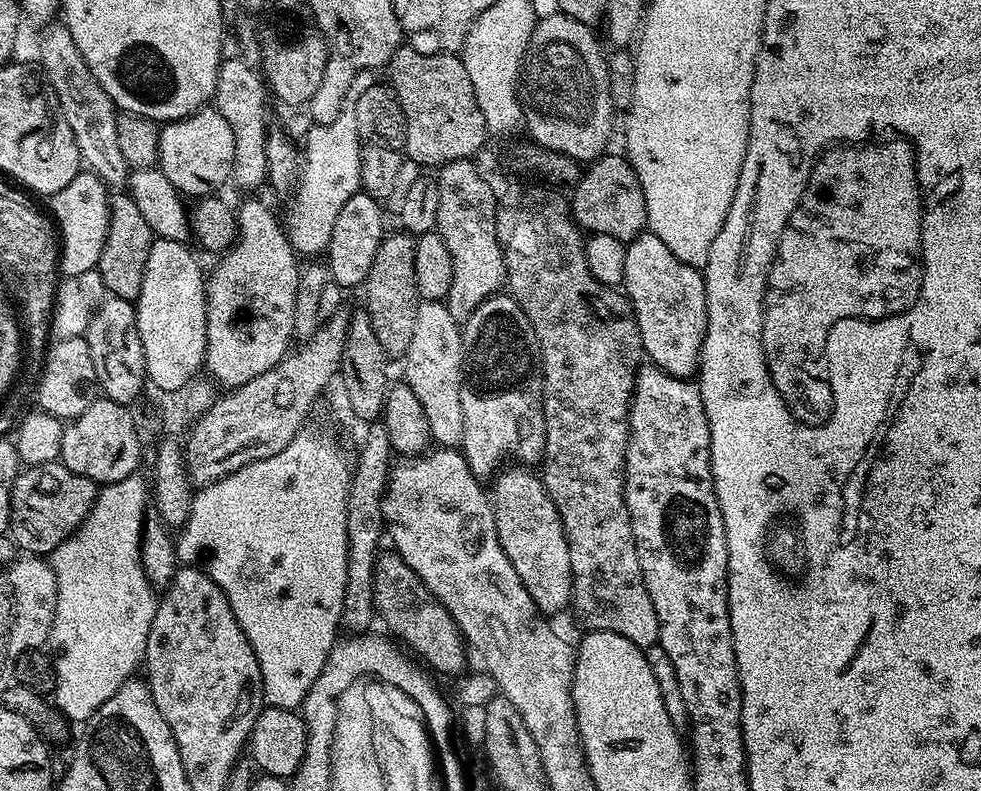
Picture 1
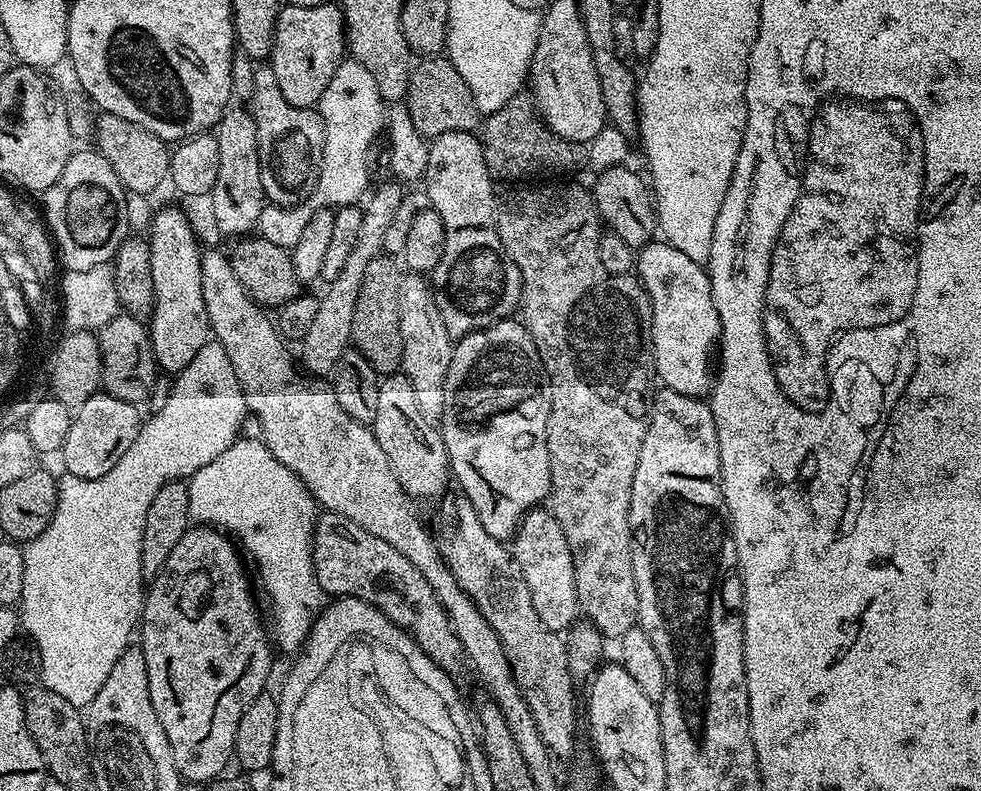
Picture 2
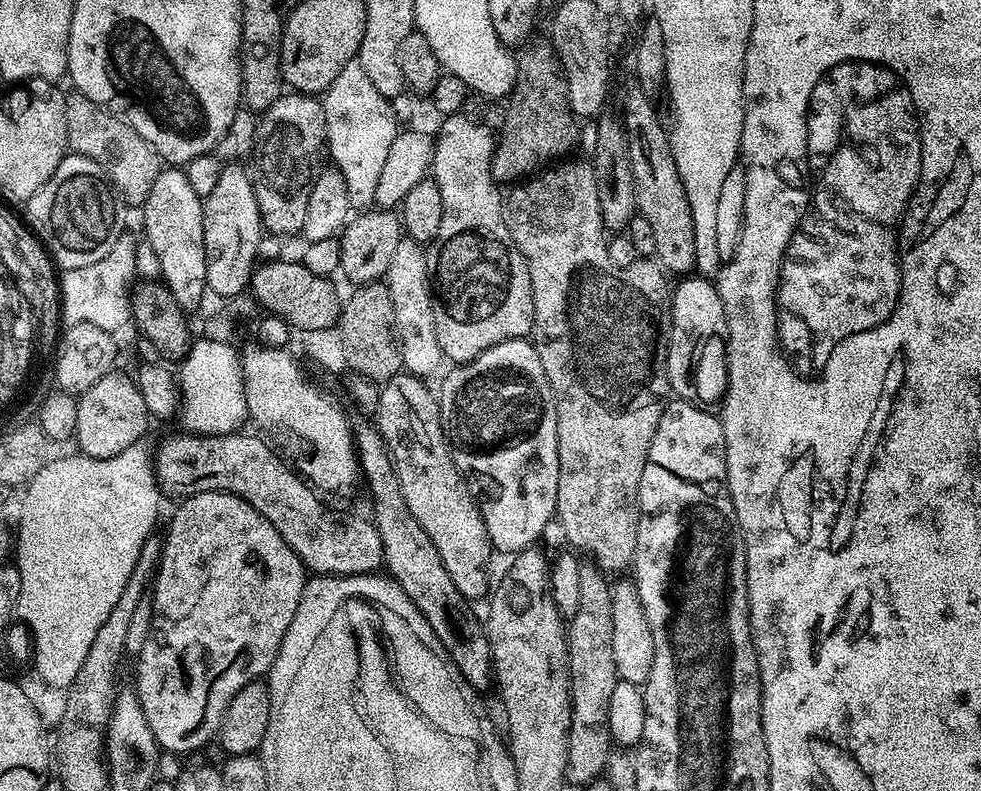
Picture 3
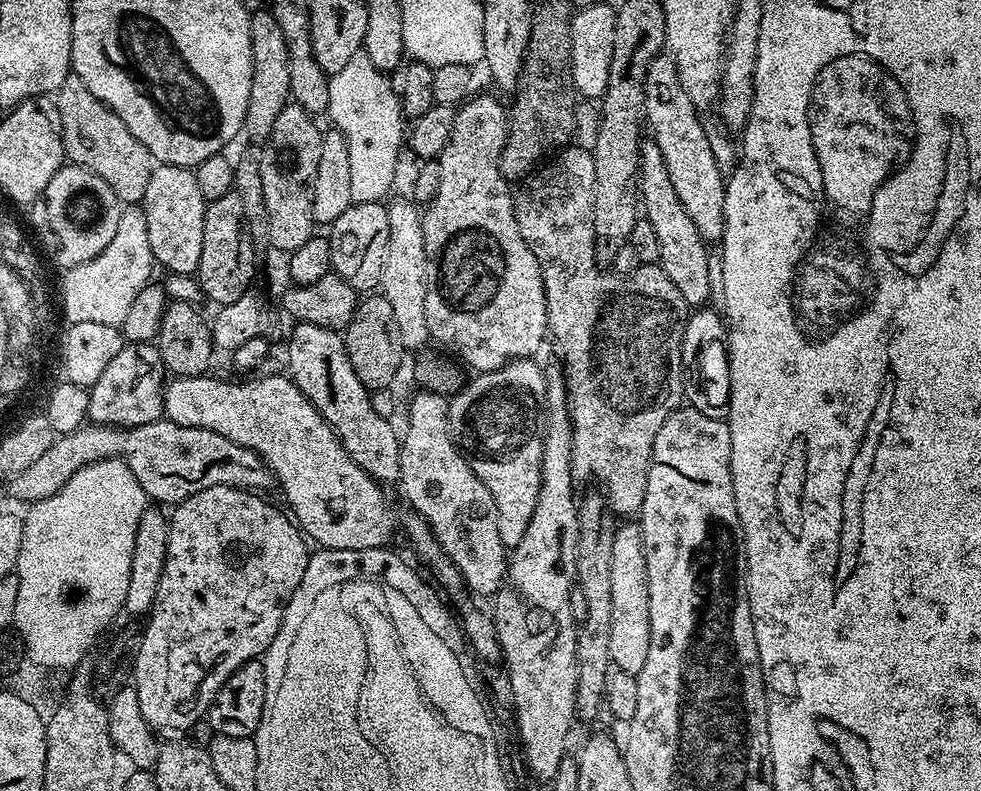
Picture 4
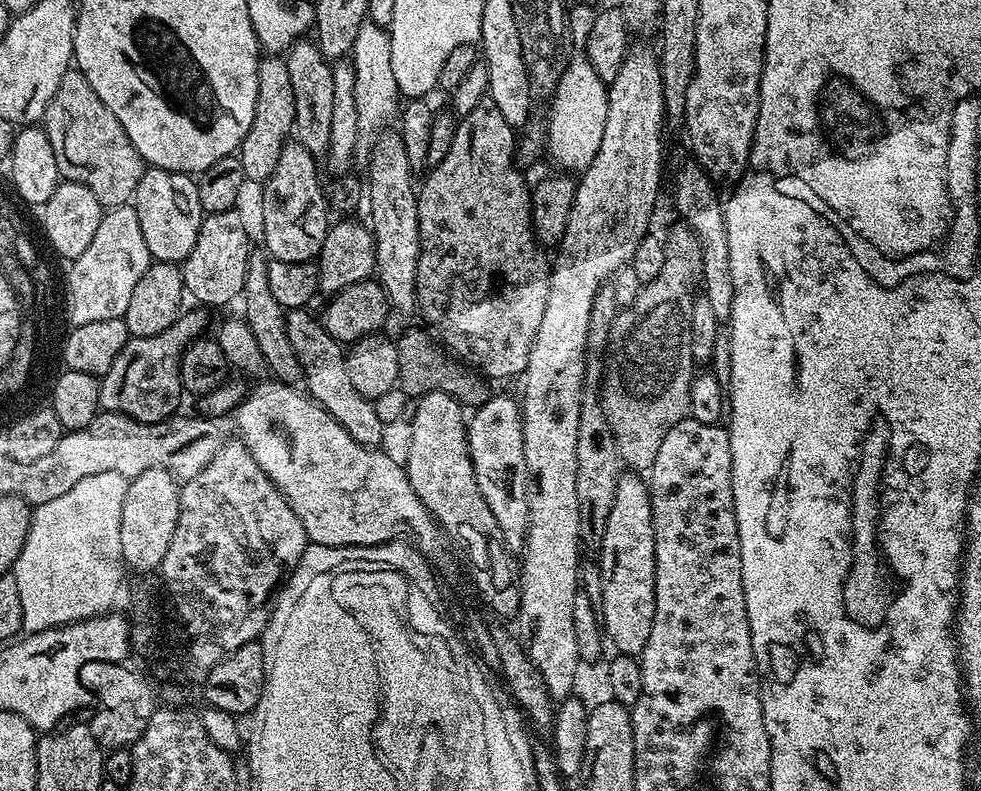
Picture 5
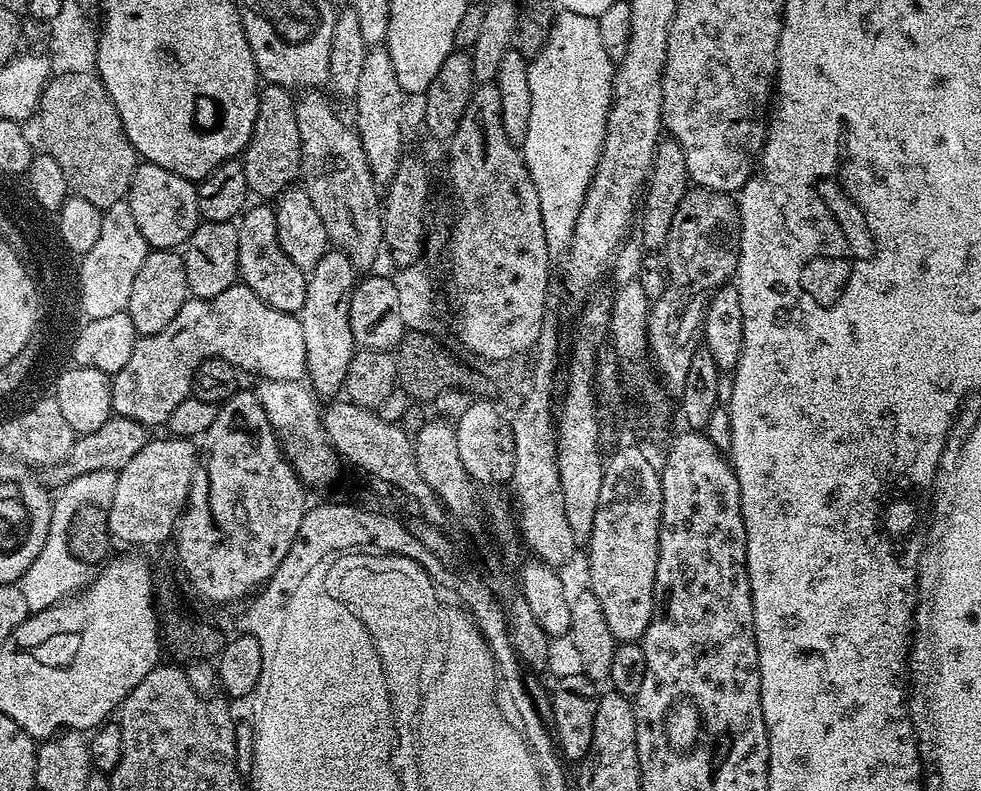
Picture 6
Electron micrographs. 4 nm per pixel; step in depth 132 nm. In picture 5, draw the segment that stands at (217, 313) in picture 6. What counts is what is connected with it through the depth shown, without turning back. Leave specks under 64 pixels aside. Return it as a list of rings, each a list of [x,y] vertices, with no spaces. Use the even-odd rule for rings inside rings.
[[[204,310],[196,311],[200,312],[185,311],[177,316],[170,327],[162,330],[162,334],[134,336],[128,339],[126,346],[122,346],[122,354],[118,354],[118,358],[114,358],[114,366],[110,366],[110,370],[106,370],[105,377],[100,380],[100,406],[103,411],[117,412],[123,416],[134,418],[138,422],[157,424],[168,419],[179,409],[176,407],[180,404],[180,396],[182,397],[180,359],[192,341],[199,340],[205,335],[204,327],[208,324],[207,314],[209,315],[209,313]],[[292,310],[287,313],[287,327],[290,342],[300,359],[304,371],[304,383],[307,393],[317,404],[333,416],[354,438],[354,442],[375,449],[384,440],[386,426],[378,418],[375,403],[364,399],[350,383],[350,370],[345,349],[324,328],[319,319],[311,316],[308,310]]]

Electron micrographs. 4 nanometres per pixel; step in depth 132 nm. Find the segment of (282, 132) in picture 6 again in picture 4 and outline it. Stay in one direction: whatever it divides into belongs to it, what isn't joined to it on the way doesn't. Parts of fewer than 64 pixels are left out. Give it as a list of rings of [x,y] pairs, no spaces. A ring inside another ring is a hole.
[[[253,11],[251,13],[250,42],[252,43],[252,81],[250,82],[250,102],[246,106],[246,118],[242,129],[243,135],[252,140],[267,141],[270,130],[278,114],[290,102],[290,66],[286,38],[282,38],[282,26],[272,17],[271,11]]]

